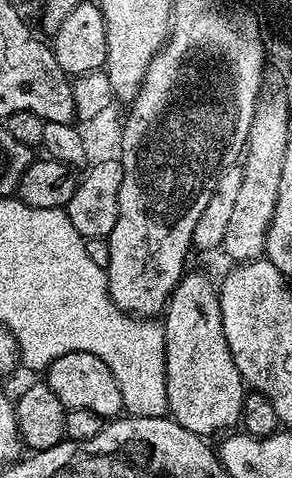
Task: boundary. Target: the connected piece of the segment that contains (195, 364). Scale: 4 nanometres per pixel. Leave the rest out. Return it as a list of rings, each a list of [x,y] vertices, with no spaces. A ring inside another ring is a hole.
[[[184,272],[167,301],[165,316],[161,321],[165,339],[165,371],[167,372],[167,407],[171,420],[193,431],[197,436],[211,439],[214,433],[226,434],[240,424],[245,386],[243,377],[233,363],[229,343],[225,341],[225,327],[221,319],[219,290],[216,282],[203,273]]]

